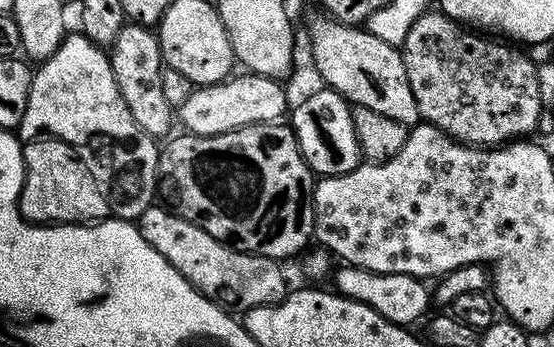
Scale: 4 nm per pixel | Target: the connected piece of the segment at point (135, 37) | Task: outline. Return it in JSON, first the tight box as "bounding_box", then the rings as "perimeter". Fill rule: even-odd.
{"bounding_box":[108,22,176,137],"perimeter":[[[126,22],[110,43],[108,55],[116,86],[128,106],[128,114],[136,118],[136,126],[140,126],[140,130],[148,136],[169,137],[170,127],[176,124],[176,112],[168,106],[160,87],[160,74],[164,65],[157,31],[142,23]]]}

